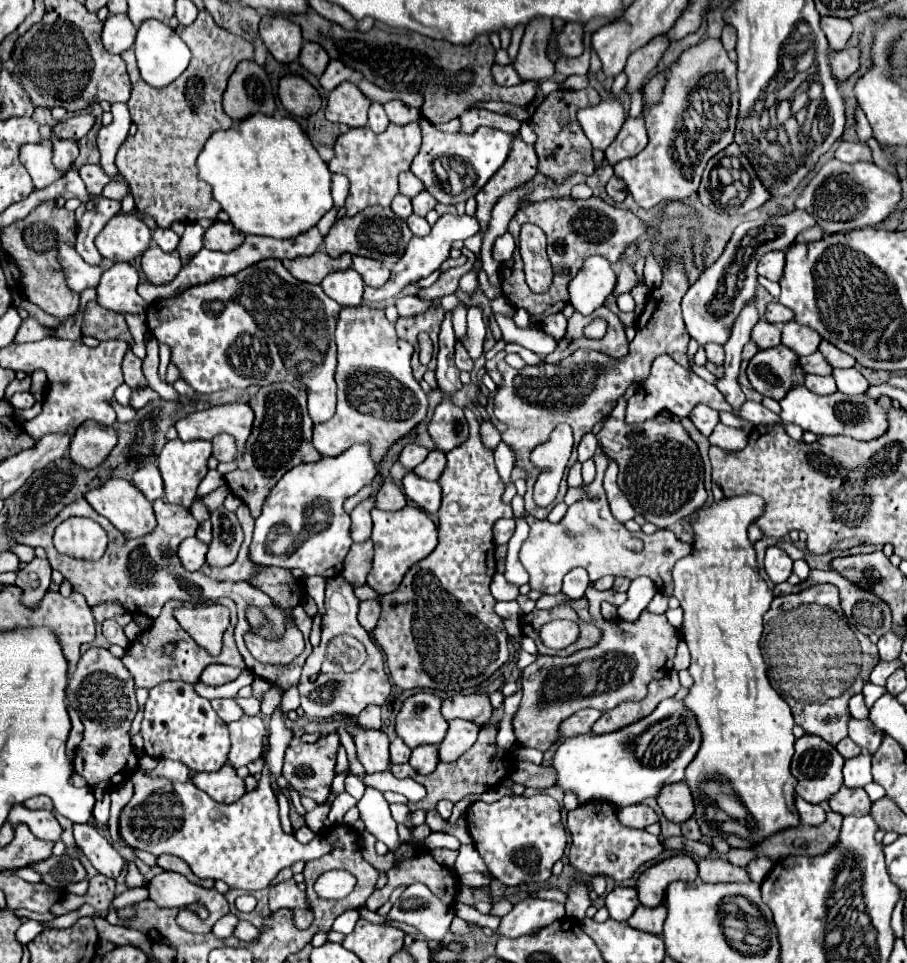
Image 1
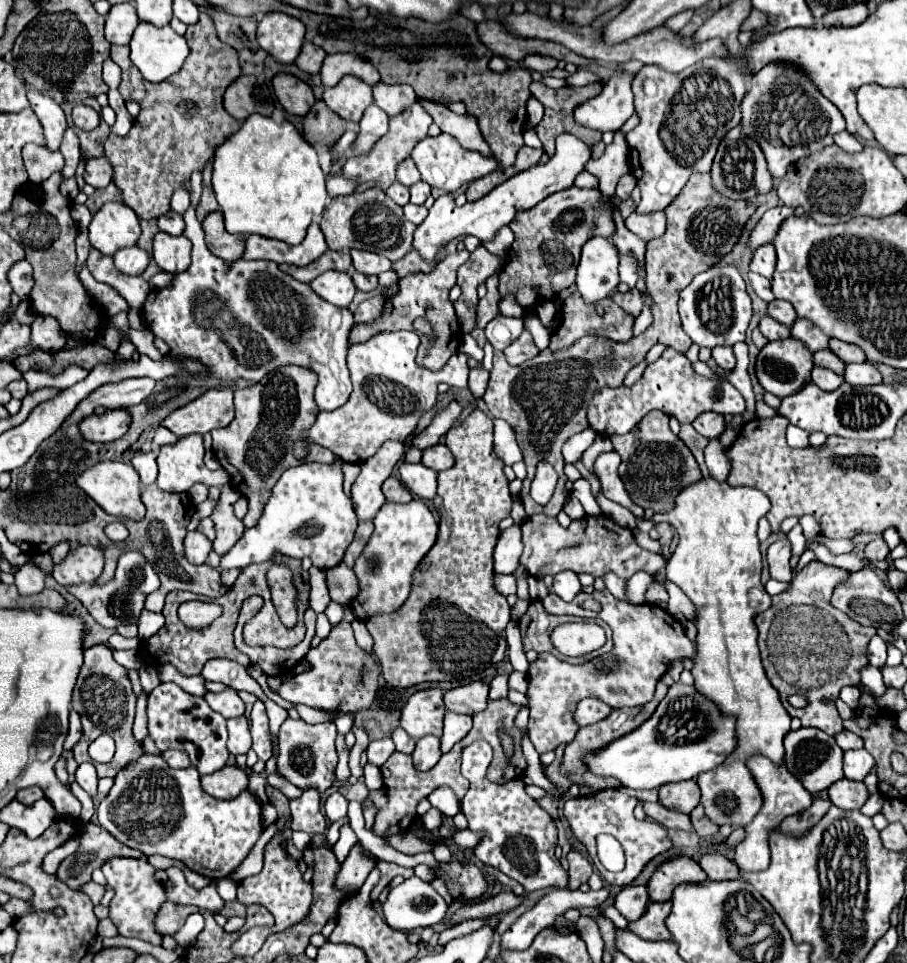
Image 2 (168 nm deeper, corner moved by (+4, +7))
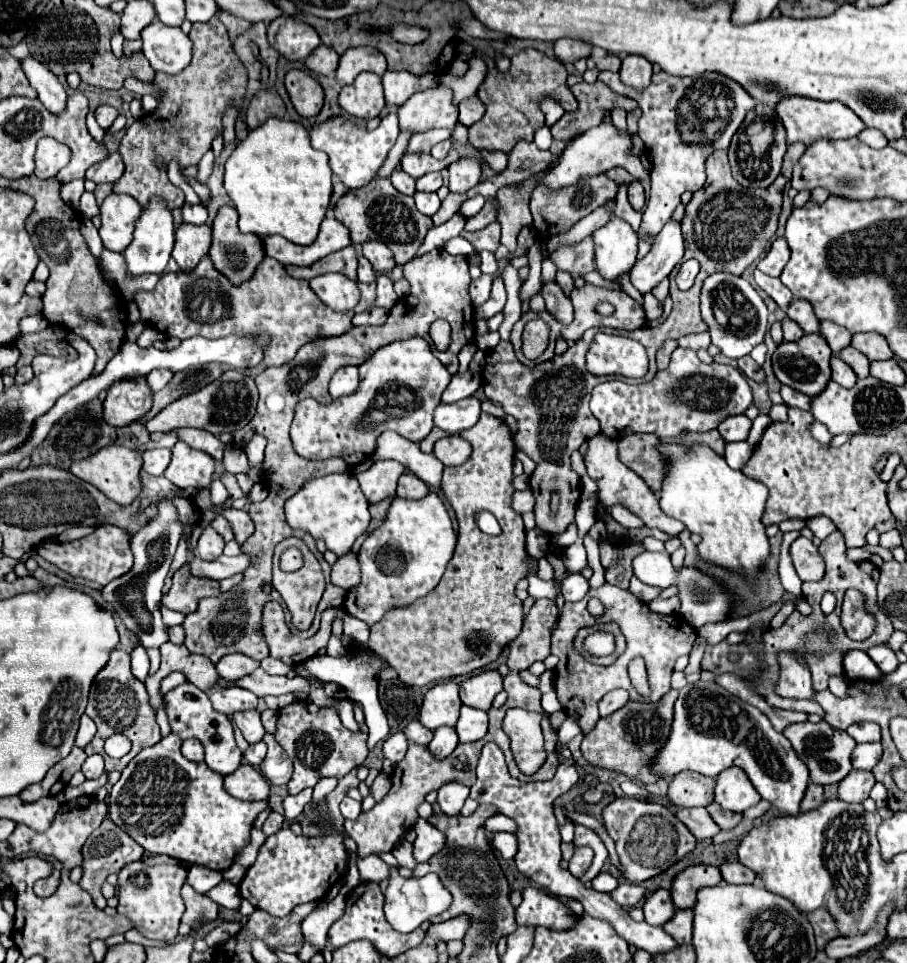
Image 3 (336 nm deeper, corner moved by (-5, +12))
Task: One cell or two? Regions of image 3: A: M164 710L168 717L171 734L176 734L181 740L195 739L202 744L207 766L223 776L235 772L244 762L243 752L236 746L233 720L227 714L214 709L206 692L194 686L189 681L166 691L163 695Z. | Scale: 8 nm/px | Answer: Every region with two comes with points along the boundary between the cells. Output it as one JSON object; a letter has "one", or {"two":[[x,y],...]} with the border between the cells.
{"A":"one"}

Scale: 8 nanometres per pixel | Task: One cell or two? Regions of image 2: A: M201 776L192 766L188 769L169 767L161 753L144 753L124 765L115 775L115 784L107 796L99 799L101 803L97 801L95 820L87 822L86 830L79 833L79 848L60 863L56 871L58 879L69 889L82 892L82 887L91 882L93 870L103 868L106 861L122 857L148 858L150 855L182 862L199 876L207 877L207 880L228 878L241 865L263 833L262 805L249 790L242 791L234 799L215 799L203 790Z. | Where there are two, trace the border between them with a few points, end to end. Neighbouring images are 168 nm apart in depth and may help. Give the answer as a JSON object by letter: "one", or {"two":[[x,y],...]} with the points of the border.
{"A":{"two":[[94,820],[119,841],[138,850],[142,855]]}}

